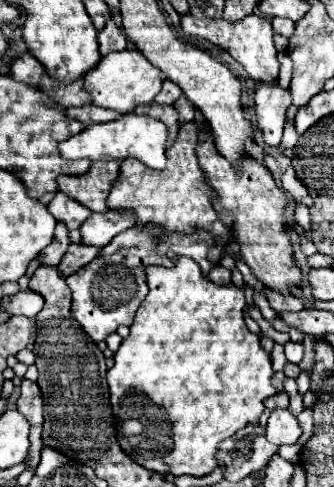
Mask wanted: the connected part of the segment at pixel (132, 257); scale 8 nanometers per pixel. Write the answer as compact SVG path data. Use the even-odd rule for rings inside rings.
M156 224L132 226L130 230L118 234L108 246L104 246L98 258L94 258L88 266L66 278L66 284L72 290L72 316L80 322L82 330L94 342L104 342L112 332L116 332L118 326L132 324L138 306L146 298L146 266L172 266L174 262L170 254L174 252L174 258L190 256L192 260L196 260L202 268L202 274L206 276L214 268L212 262L208 262L208 252L214 246L212 240L214 236L206 230L194 230L192 234L176 234Z

